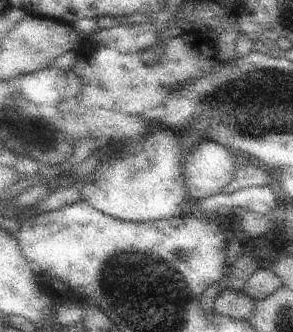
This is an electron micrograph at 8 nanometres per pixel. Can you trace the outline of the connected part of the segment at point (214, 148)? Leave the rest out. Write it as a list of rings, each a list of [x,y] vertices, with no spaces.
[[[203,139],[184,157],[186,186],[196,200],[220,194],[232,180],[236,153],[212,139]]]

